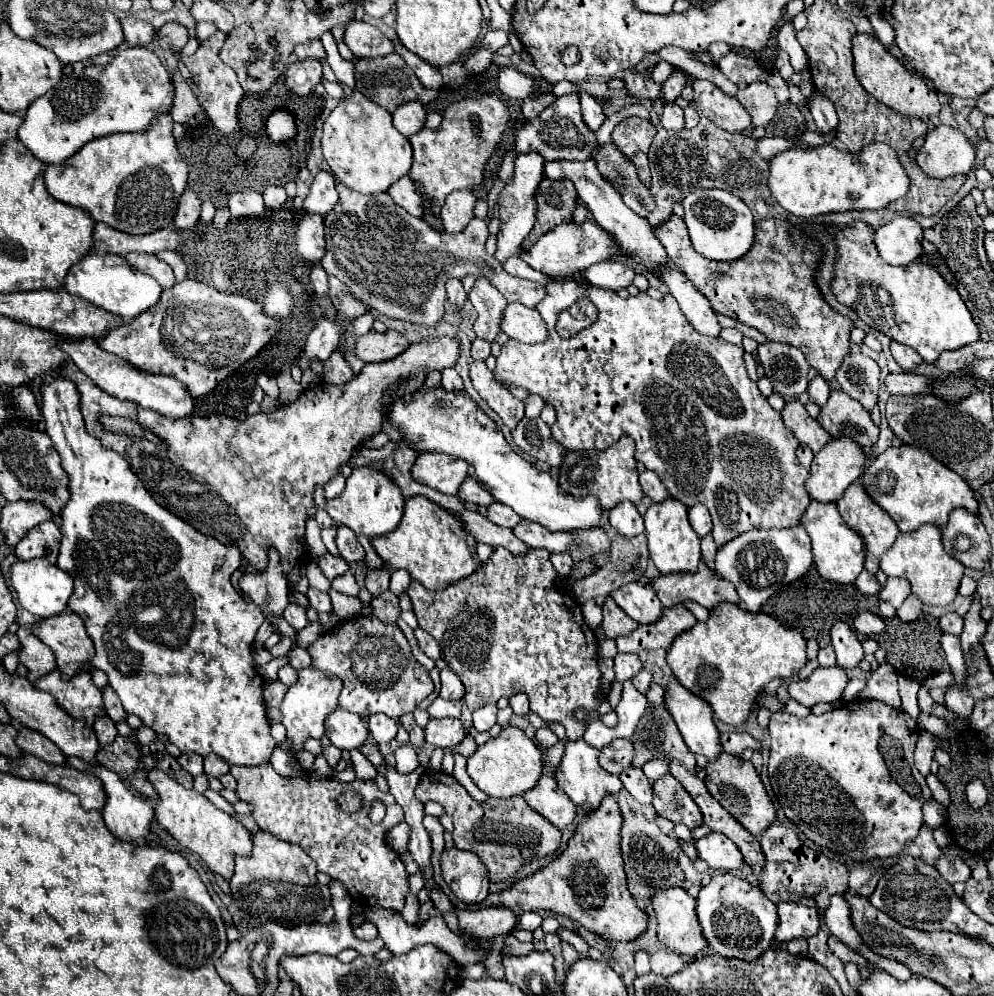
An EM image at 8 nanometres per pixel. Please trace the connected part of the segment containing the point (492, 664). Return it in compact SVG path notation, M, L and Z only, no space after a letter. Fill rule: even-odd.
M495 548L491 558L471 576L461 578L443 590L427 590L413 580L407 594L413 602L419 626L441 644L443 660L463 682L463 700L471 712L485 704L497 704L499 698L511 698L525 692L531 710L545 722L563 724L567 738L573 742L583 736L589 722L599 718L599 706L605 698L601 698L601 674L597 670L597 638L595 632L587 628L573 594L561 590L547 550L535 548L527 556L511 556L505 548ZM577 710L587 710L587 722L577 720Z

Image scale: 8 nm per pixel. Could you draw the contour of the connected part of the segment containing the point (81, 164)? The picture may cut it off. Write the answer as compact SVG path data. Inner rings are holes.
M165 112L155 116L143 132L111 134L91 140L91 144L67 160L67 164L47 166L47 192L63 204L83 208L95 222L103 222L123 234L143 236L171 228L189 174L177 150L171 126L171 114Z

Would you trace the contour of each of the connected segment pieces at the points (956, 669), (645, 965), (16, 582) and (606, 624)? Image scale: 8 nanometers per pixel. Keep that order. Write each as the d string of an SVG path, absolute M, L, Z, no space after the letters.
M943 634L941 636L941 646L945 650L947 664L951 666L951 672L955 676L955 684L963 682L965 664L963 664L963 654L961 654L961 648L959 648L959 638L957 636L951 636L951 634Z
M640 950L635 954L634 966L637 976L647 974L651 971L650 955L644 950Z
M31 560L31 562L15 562L11 568L11 586L17 592L17 598L25 610L35 614L37 618L51 618L57 614L63 614L69 598L75 590L73 576L65 570L61 570L55 564L49 564L47 560Z
M607 596L603 602L603 624L601 624L601 628L603 628L607 638L615 640L619 636L633 632L637 628L637 624L615 604L615 600L611 596Z

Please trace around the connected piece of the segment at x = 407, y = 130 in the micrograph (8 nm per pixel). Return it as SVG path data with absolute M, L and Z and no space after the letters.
M403 102L395 108L391 116L393 116L393 126L407 138L419 132L425 124L425 108L419 102Z

